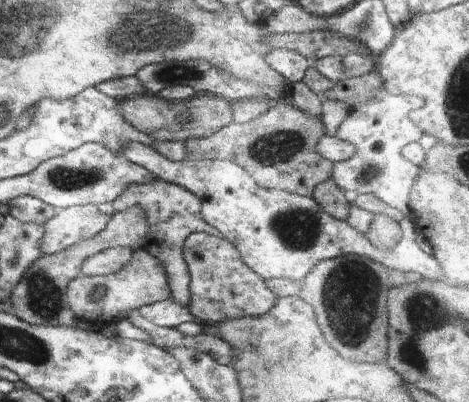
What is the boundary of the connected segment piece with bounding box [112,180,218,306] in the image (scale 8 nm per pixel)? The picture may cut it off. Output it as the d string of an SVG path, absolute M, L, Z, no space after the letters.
M160 180L150 182L150 184L132 186L132 188L128 186L128 190L123 190L122 194L112 202L116 211L126 210L130 206L140 206L146 210L146 220L148 220L152 232L148 232L148 242L144 244L143 249L162 262L162 266L166 270L171 298L182 306L189 306L191 301L190 273L186 262L182 260L182 244L184 244L186 236L194 230L210 230L210 232L218 234L202 220L200 204L202 204L201 200L198 200L194 194L190 194L186 188L176 186L176 184L166 184Z

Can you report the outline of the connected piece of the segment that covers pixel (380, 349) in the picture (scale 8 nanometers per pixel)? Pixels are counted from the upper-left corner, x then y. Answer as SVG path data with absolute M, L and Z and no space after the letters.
M342 256L318 262L318 266L306 274L300 298L314 308L326 342L344 360L380 362L386 358L386 292L392 286L408 286L420 280L422 276L416 272L394 272L374 264L374 261L370 262L368 258Z

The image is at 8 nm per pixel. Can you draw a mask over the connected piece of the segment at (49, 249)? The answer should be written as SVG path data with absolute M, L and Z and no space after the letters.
M96 205L66 208L46 222L46 232L42 236L42 254L56 254L72 246L78 240L92 238L102 232L109 220L108 215L100 214Z

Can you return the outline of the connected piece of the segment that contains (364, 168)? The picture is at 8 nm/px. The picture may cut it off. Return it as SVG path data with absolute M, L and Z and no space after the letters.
M382 88L374 90L372 98L364 100L362 104L354 104L348 116L338 126L336 138L352 144L356 152L348 160L332 164L334 168L332 178L342 190L350 190L356 194L372 192L382 202L399 210L405 218L410 216L408 196L416 176L420 174L420 168L404 160L400 152L404 146L417 141L423 135L416 124L410 120L412 106L414 106L412 96L392 96Z

